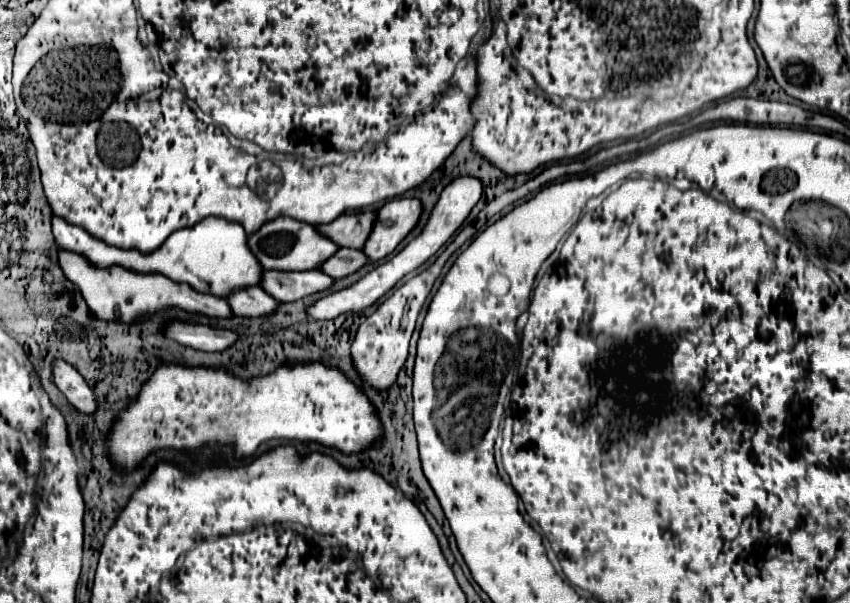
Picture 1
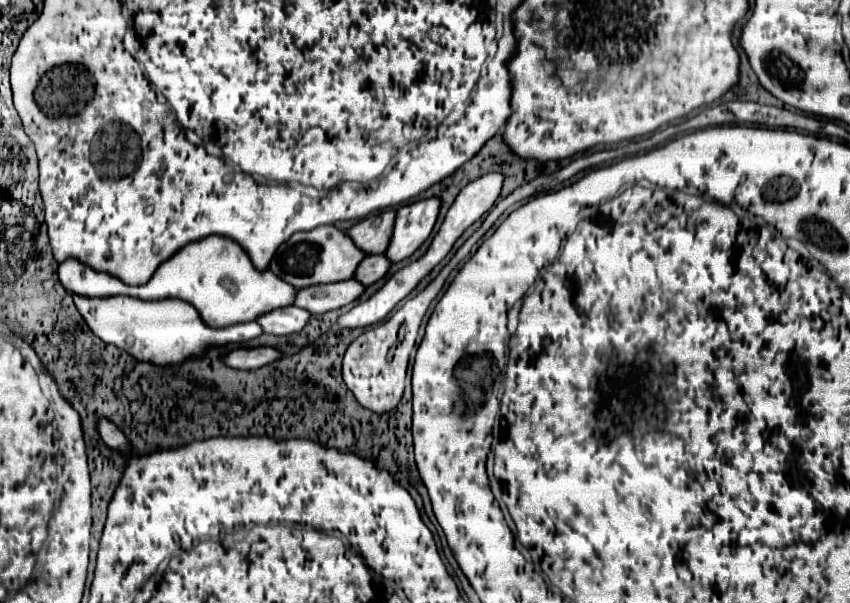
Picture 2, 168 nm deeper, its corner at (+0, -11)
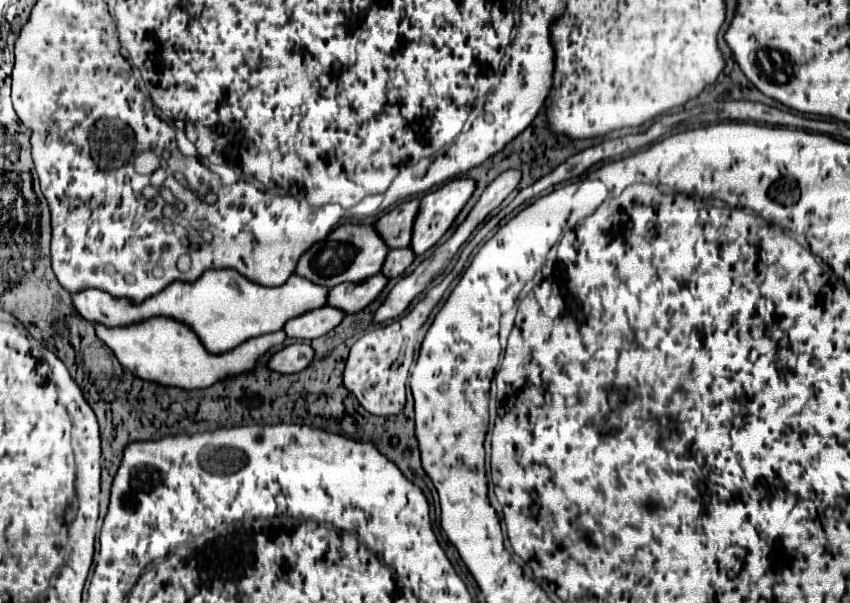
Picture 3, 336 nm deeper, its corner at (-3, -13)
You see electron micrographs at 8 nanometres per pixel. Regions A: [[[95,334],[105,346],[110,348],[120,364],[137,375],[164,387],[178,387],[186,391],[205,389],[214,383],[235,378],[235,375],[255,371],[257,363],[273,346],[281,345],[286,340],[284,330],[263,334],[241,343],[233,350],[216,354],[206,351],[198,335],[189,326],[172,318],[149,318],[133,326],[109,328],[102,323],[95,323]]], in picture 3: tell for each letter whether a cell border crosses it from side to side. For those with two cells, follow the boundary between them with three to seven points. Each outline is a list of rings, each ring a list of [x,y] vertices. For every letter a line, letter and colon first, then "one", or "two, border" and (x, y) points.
A: one

